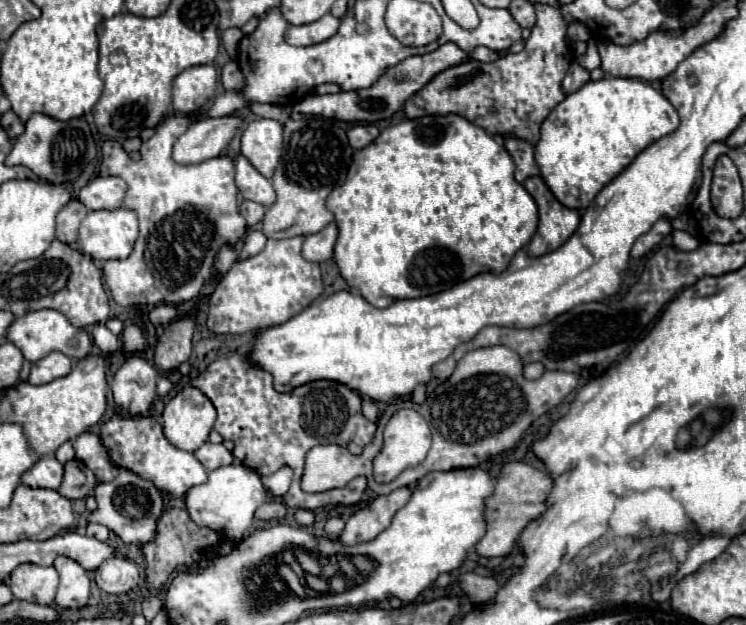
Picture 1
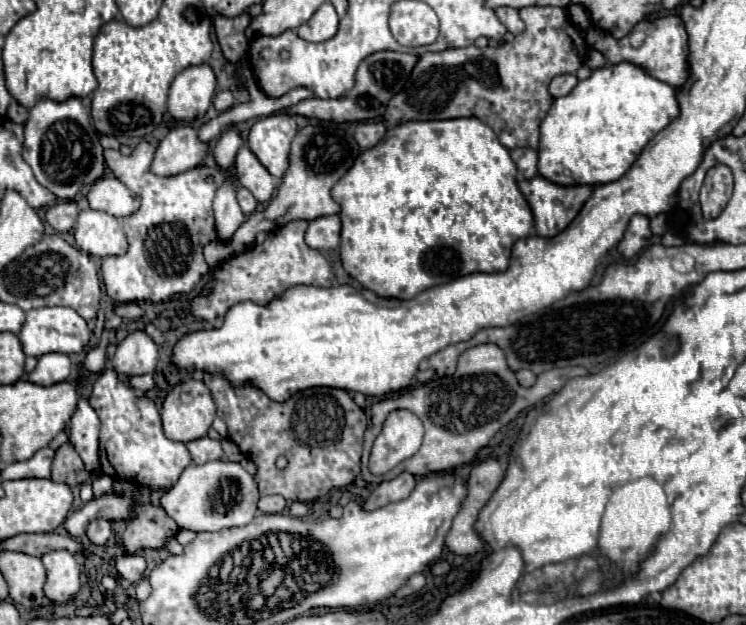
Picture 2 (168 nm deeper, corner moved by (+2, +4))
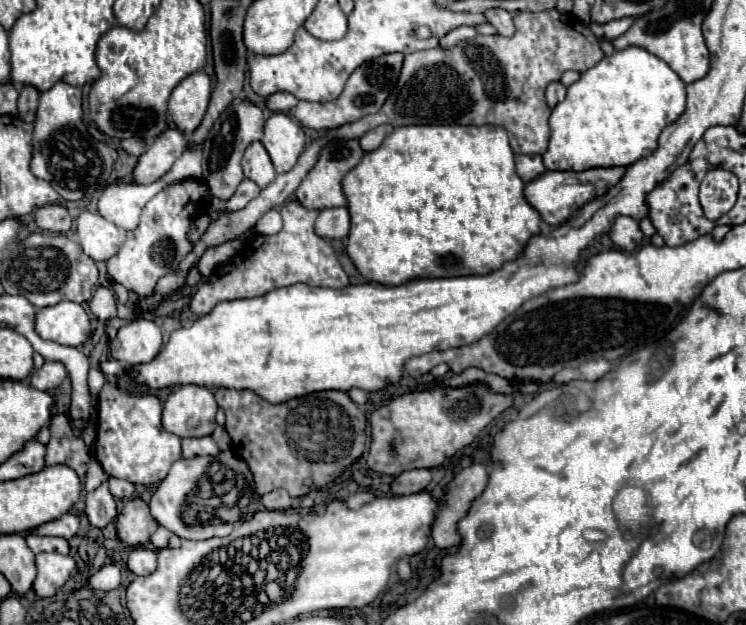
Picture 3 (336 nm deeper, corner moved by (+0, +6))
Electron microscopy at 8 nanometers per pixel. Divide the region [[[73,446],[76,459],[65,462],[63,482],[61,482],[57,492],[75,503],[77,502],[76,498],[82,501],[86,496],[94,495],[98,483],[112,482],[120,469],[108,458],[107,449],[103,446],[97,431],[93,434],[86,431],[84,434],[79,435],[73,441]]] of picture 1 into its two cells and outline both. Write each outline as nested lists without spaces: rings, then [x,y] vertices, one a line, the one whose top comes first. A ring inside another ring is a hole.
[[[87,431],[73,441],[76,459],[81,460],[95,474],[98,483],[108,483],[119,473],[118,466],[108,458],[107,449],[103,446],[99,432],[93,434]]]
[[[74,459],[65,462],[63,482],[57,492],[75,503],[76,498],[82,501],[86,496],[94,495],[97,486],[98,481],[92,470],[81,460]]]

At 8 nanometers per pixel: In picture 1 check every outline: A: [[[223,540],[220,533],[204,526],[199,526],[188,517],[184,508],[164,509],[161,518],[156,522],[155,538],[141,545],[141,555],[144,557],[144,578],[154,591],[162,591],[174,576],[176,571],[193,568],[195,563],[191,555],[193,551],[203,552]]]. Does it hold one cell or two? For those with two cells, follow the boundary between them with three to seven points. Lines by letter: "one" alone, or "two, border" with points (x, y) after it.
A: one

